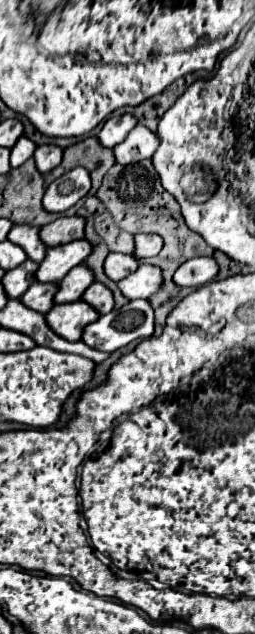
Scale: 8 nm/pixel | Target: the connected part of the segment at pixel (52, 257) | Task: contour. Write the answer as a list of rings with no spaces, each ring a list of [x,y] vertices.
[[[86,239],[70,241],[68,245],[56,245],[56,249],[46,251],[46,259],[40,263],[36,271],[38,281],[60,281],[66,277],[66,273],[86,261],[86,257],[92,253],[92,245]]]

